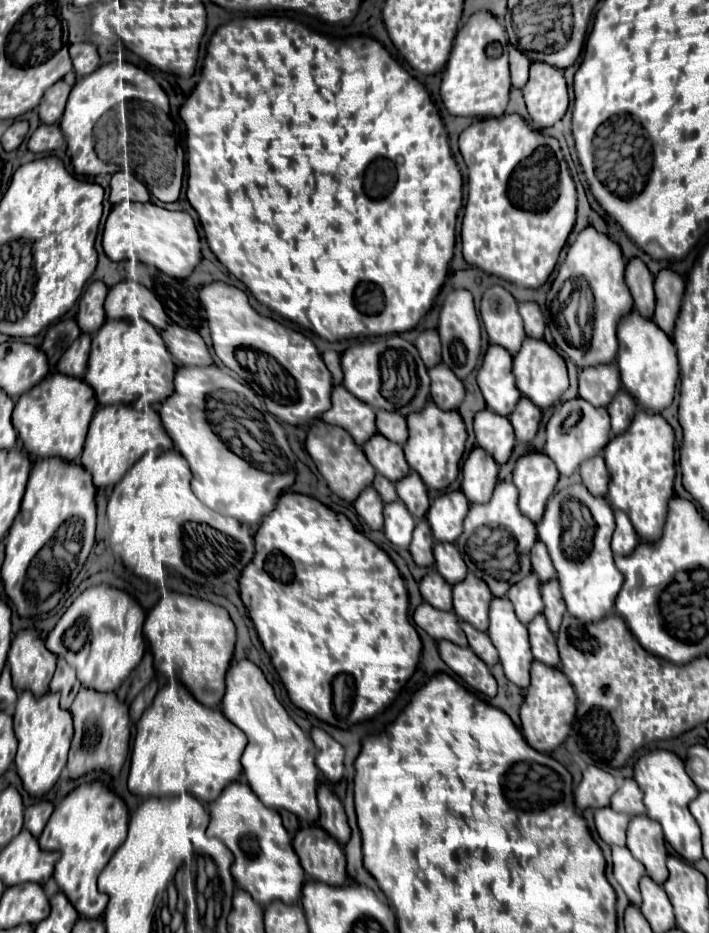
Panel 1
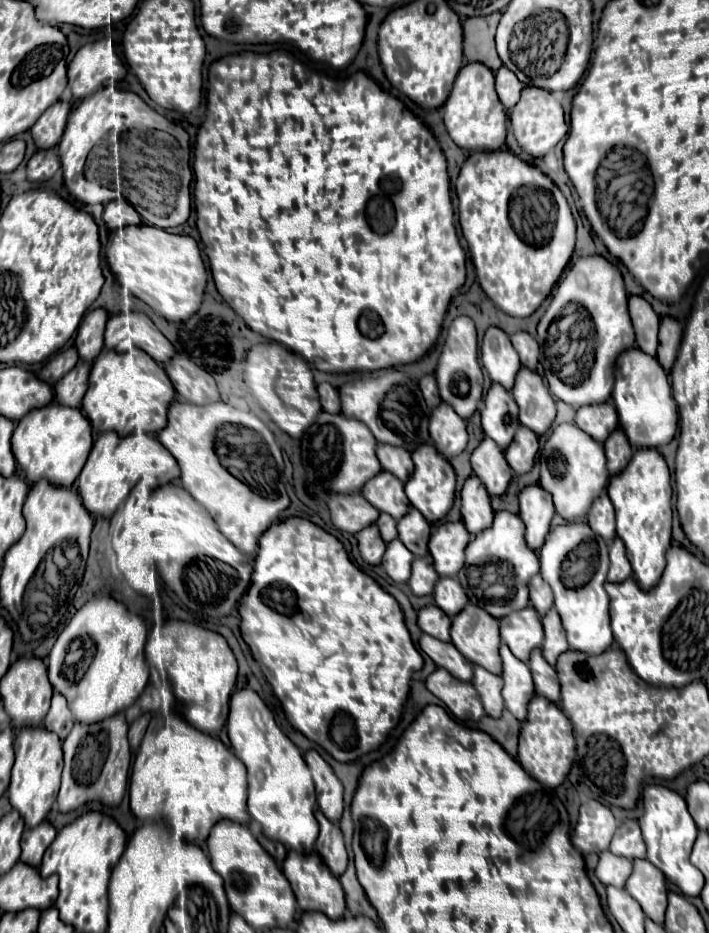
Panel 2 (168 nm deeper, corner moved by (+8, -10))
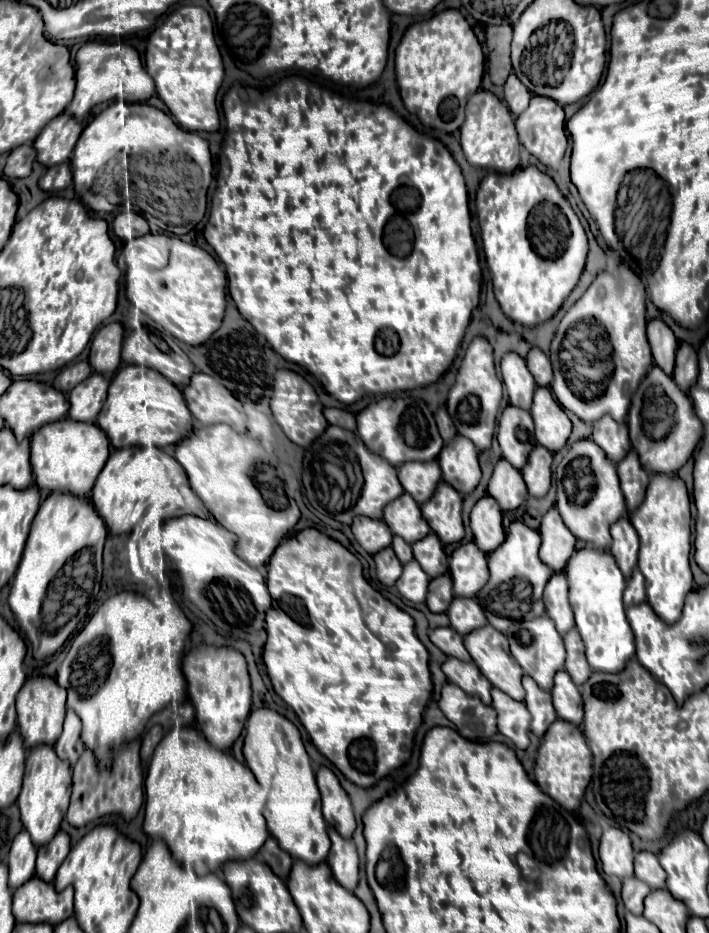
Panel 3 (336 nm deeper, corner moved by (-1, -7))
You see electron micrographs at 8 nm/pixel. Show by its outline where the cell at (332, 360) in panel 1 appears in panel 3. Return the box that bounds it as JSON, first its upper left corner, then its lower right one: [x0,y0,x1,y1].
[324,408,356,432]

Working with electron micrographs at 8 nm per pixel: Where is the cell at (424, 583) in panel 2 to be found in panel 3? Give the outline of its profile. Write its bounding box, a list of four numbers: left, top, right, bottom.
[426,574,454,612]

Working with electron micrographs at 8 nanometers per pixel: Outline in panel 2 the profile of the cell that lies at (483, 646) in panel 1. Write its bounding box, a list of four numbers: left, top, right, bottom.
[473,665,505,719]

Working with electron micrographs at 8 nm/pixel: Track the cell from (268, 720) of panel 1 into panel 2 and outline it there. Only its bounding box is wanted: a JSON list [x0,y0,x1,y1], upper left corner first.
[227,689,319,853]

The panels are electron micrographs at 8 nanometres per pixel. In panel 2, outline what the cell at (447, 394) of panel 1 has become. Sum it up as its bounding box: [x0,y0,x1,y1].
[429,403,467,461]

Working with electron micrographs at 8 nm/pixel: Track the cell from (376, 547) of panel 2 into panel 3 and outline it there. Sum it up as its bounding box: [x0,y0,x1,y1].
[374,548,402,586]

